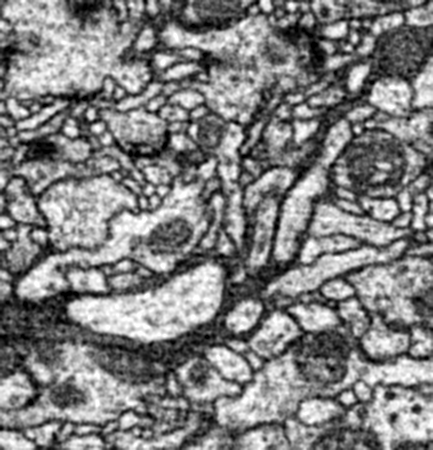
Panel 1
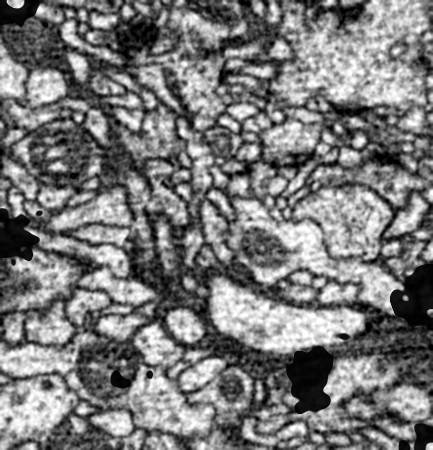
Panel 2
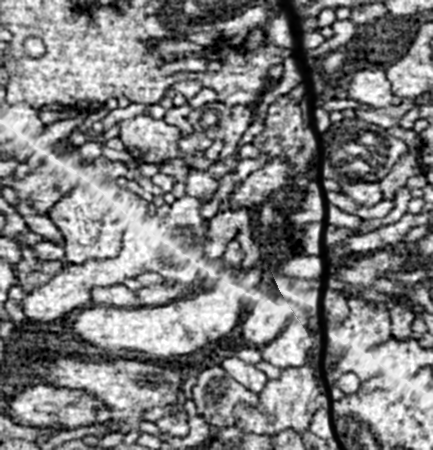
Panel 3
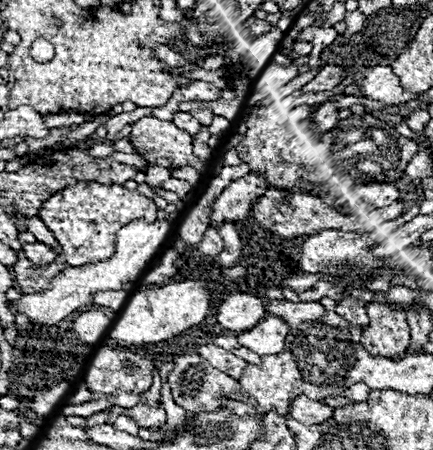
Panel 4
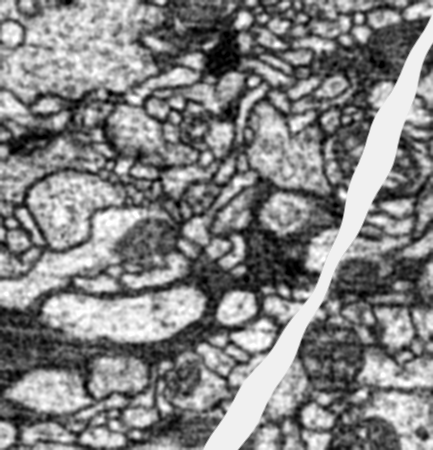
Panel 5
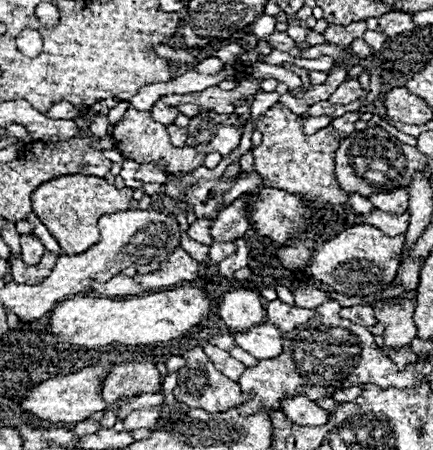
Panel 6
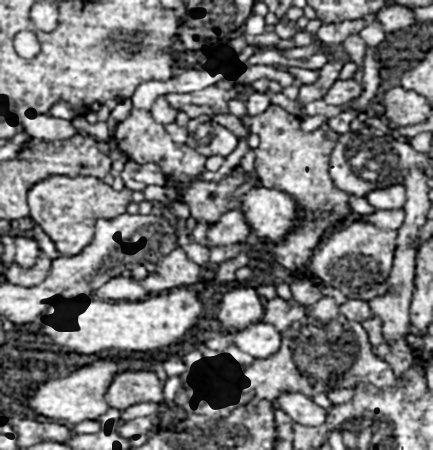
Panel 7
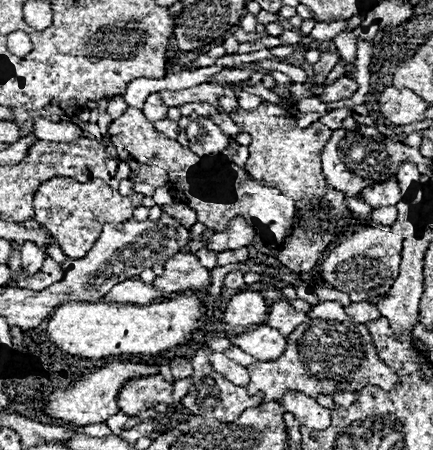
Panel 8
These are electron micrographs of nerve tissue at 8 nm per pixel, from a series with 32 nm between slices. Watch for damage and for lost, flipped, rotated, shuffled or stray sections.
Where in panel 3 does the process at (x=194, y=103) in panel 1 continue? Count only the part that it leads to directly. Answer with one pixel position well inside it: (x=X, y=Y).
(x=191, y=88)

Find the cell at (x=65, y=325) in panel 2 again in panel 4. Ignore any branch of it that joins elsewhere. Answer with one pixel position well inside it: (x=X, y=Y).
(x=389, y=333)

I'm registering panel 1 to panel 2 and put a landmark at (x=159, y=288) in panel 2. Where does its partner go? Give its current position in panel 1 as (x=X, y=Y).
(x=270, y=278)

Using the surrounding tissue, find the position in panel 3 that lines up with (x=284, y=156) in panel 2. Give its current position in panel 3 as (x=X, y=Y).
(x=155, y=152)

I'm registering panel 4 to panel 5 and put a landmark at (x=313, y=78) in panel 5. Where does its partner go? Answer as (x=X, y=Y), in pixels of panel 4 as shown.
(x=310, y=71)

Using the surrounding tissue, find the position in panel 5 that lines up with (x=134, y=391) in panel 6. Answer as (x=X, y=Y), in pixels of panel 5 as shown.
(x=125, y=393)

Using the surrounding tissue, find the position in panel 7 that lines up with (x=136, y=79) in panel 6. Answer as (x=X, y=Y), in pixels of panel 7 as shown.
(x=137, y=78)

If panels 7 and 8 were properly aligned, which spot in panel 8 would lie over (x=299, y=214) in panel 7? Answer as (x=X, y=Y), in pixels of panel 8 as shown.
(x=306, y=217)

